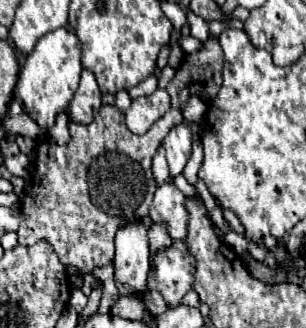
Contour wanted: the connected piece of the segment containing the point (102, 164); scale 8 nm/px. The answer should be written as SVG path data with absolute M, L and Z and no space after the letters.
M208 40L208 42L204 42L204 48L200 52L188 54L184 58L182 66L176 70L176 76L172 78L172 82L166 88L168 94L172 96L170 112L166 112L144 136L136 136L126 128L124 114L116 106L102 106L90 126L70 122L72 140L68 144L58 146L50 140L38 144L36 154L34 154L34 162L36 162L34 174L36 176L32 176L30 192L22 200L18 244L28 248L28 246L36 244L38 240L48 240L54 246L54 250L64 266L74 266L84 274L90 274L94 268L100 268L100 266L112 262L116 230L120 226L124 226L126 222L148 216L148 210L150 210L150 204L154 198L154 190L156 190L156 182L154 182L152 170L150 170L154 152L162 144L168 130L174 124L184 122L182 108L190 96L196 94L202 100L208 100L206 82L216 82L216 92L218 92L220 82L222 82L222 62L224 62L224 54L222 54L218 40Z

